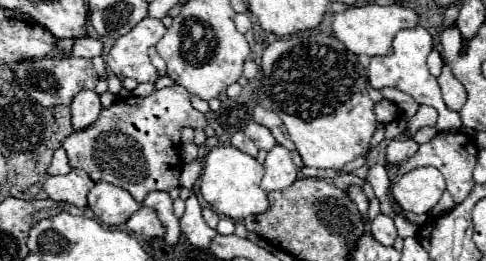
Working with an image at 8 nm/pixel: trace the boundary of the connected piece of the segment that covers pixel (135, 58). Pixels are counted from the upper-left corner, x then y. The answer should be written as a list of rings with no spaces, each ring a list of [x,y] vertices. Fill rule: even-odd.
[[[142,19],[136,27],[132,27],[130,33],[118,37],[110,49],[106,59],[108,71],[118,77],[132,77],[138,83],[156,83],[158,69],[150,63],[148,47],[156,45],[164,33],[166,27],[160,23],[160,19]]]

